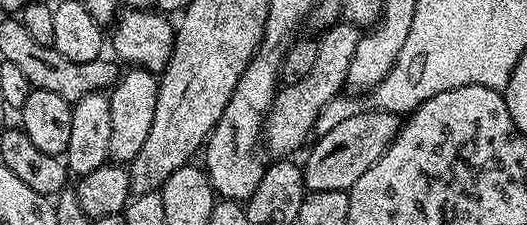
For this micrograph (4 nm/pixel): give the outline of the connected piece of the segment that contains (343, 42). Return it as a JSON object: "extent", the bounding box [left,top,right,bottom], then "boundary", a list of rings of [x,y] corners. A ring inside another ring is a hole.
{"extent":[263,23,362,158],"boundary":[[[338,23],[328,26],[322,33],[325,34],[317,41],[319,59],[315,59],[315,67],[311,67],[311,72],[304,79],[299,79],[299,83],[278,88],[273,105],[265,115],[263,145],[268,152],[270,149],[274,153],[274,158],[293,155],[301,144],[304,146],[310,140],[309,132],[314,132],[318,115],[330,108],[329,100],[340,89],[346,88],[347,67],[351,67],[351,58],[355,55],[362,30],[355,25]]]}

